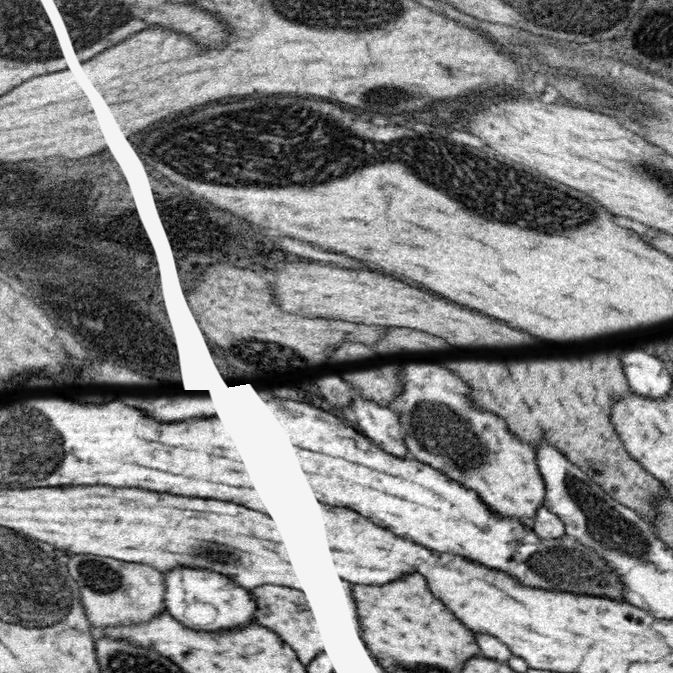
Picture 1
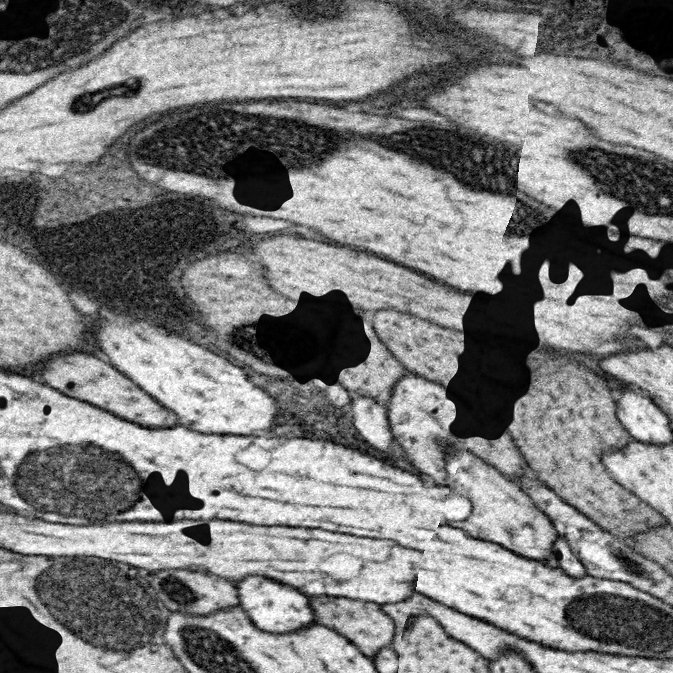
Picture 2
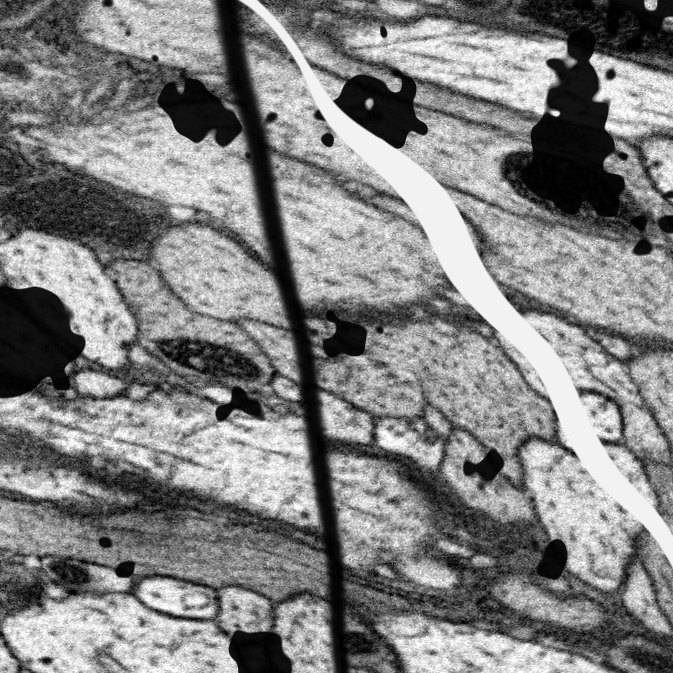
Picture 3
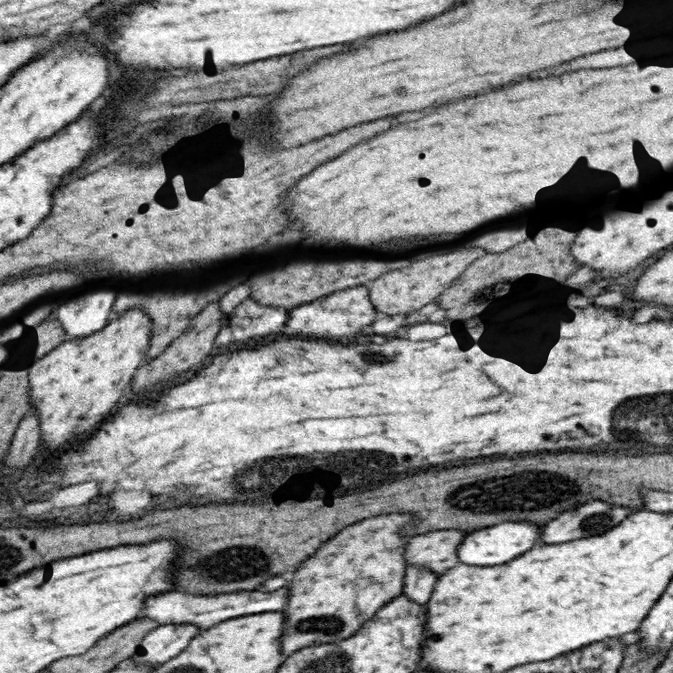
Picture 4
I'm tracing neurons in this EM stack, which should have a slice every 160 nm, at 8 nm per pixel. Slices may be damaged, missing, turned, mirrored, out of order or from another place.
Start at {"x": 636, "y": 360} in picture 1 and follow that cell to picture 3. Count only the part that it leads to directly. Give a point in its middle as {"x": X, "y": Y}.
{"x": 598, "y": 416}

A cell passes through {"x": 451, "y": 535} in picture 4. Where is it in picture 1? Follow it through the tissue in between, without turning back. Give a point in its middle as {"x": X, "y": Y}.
{"x": 297, "y": 618}

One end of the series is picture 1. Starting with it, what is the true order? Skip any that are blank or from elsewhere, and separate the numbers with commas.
1, 2, 3, 4

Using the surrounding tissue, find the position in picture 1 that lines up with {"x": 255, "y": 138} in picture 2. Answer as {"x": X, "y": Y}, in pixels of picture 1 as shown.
{"x": 248, "y": 132}

